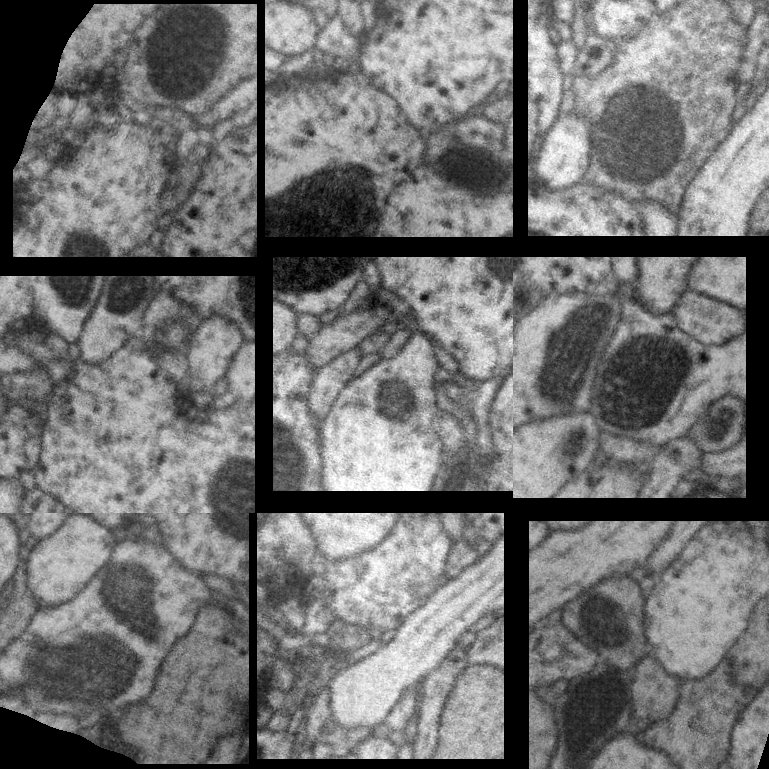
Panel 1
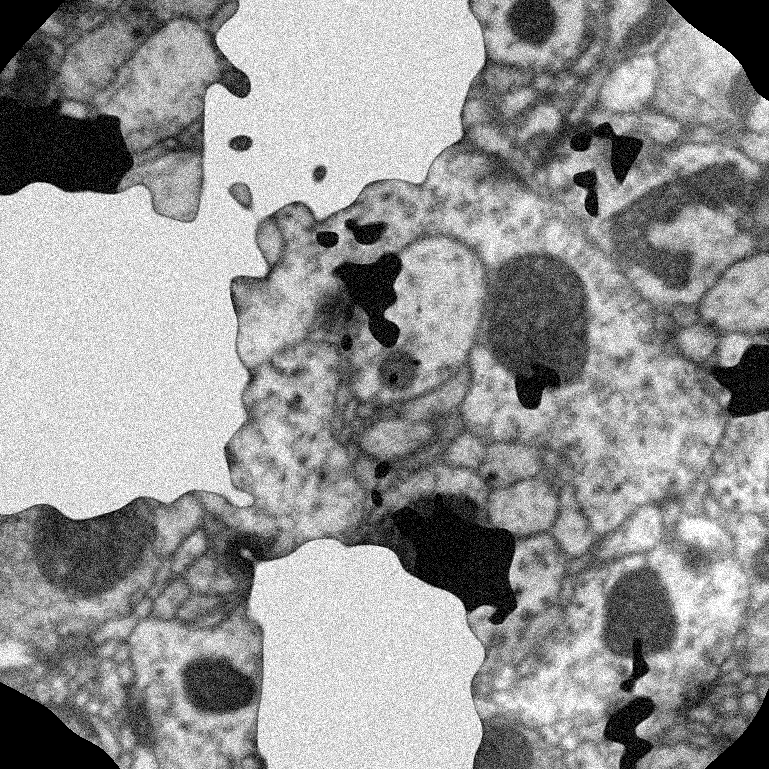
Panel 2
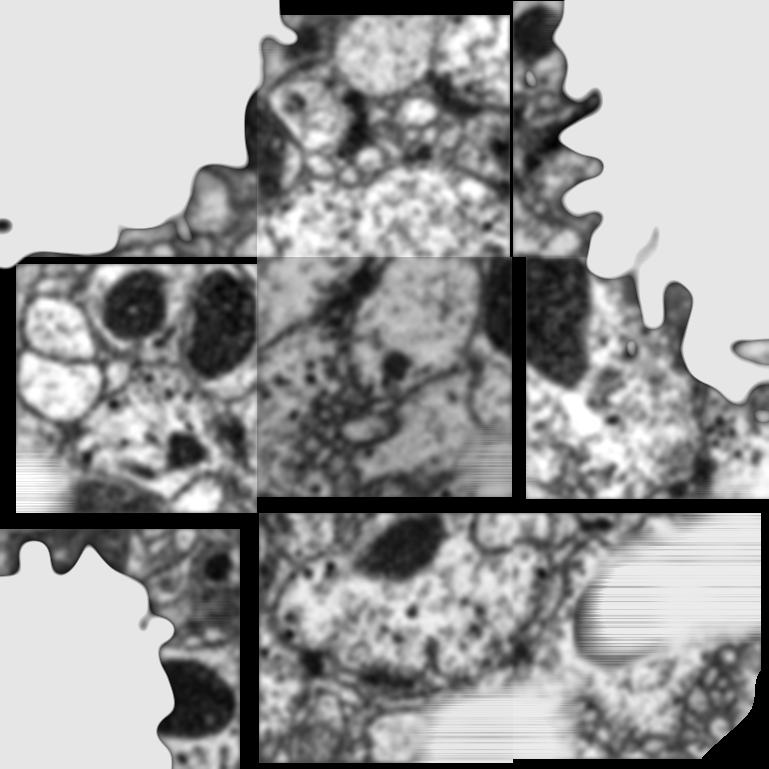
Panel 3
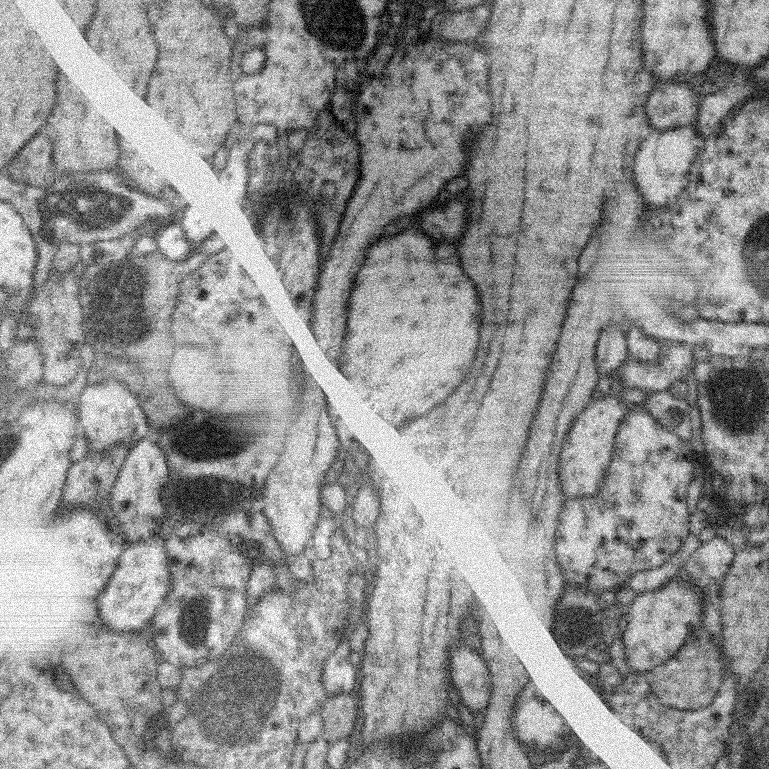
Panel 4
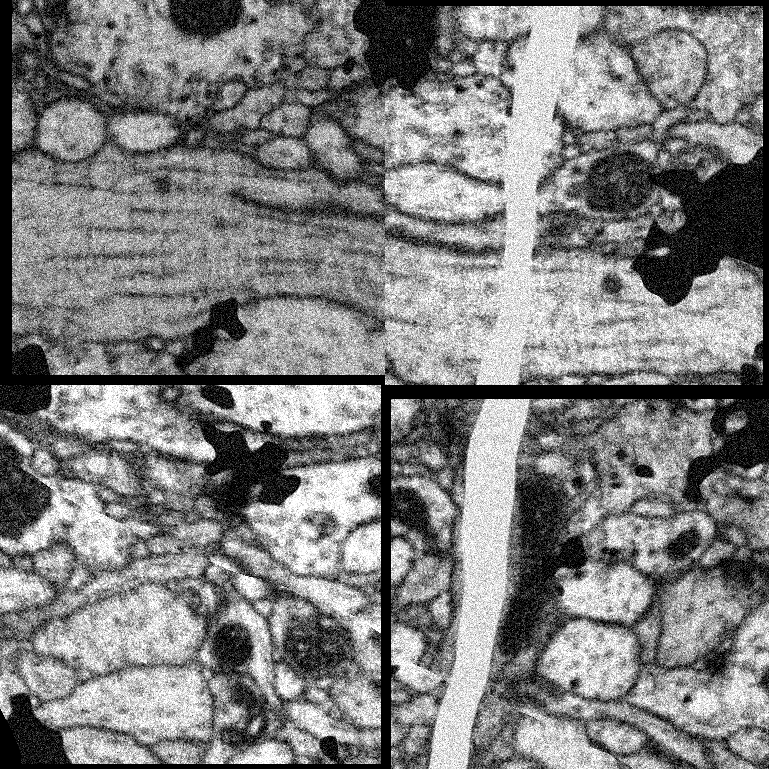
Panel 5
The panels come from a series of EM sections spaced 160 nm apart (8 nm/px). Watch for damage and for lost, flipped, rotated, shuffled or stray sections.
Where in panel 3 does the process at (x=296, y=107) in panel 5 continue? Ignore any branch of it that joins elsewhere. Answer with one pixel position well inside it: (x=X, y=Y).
(x=564, y=524)

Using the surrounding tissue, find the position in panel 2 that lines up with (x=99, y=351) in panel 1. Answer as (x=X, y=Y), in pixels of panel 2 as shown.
(x=640, y=518)

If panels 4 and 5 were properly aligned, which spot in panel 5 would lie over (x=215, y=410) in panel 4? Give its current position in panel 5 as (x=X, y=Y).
(x=404, y=551)

